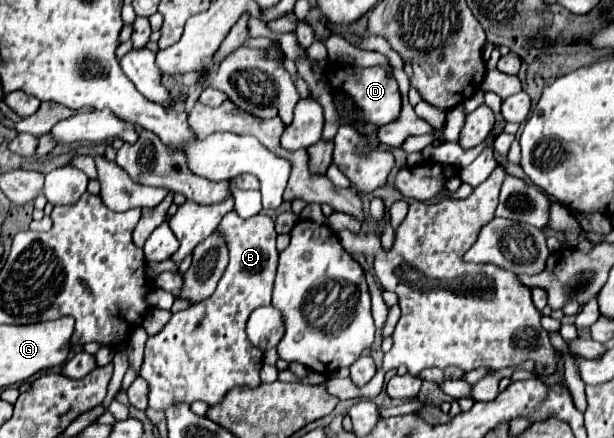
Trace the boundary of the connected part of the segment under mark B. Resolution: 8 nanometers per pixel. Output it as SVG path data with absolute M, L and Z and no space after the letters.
M236 212L226 214L218 224L228 252L230 264L218 282L216 292L198 306L176 312L164 330L146 342L140 376L150 386L150 408L164 410L174 402L192 404L202 400L216 404L226 390L234 386L256 388L260 384L262 352L254 348L246 336L246 320L252 310L270 304L272 284L278 266L274 222L266 214L242 220Z

